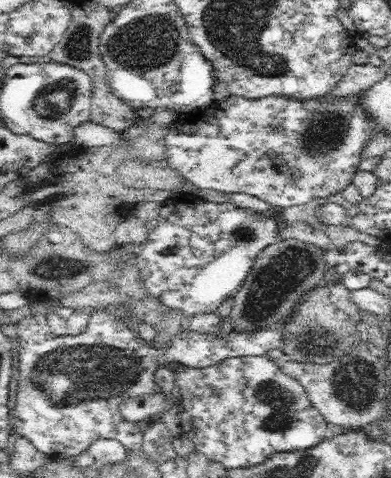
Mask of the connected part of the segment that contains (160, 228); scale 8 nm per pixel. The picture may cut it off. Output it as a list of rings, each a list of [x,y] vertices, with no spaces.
[[[174,195],[160,208],[158,221],[148,234],[149,241],[137,250],[136,261],[147,291],[191,318],[197,313],[216,312],[222,300],[233,297],[257,254],[269,244],[281,240],[280,229],[270,217],[241,208],[234,202],[215,203],[195,195]]]

